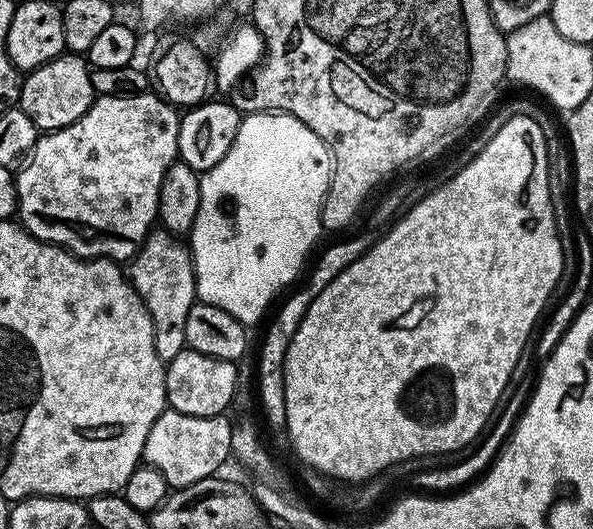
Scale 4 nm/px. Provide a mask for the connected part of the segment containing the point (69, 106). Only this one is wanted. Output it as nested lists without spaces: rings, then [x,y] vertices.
[[[63,53],[58,59],[43,64],[24,76],[21,84],[19,107],[37,126],[38,132],[58,131],[75,121],[79,121],[93,104],[95,90],[91,68],[77,53]]]

